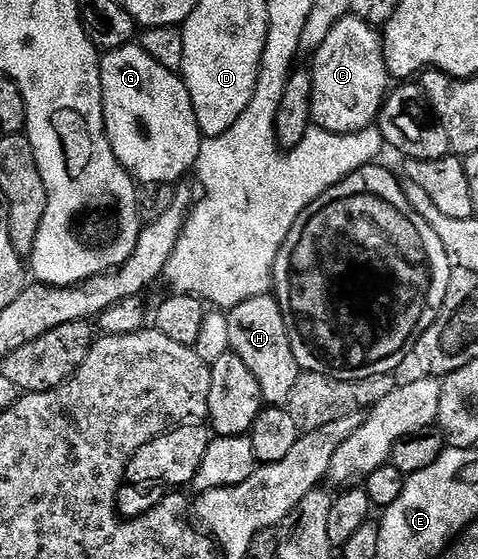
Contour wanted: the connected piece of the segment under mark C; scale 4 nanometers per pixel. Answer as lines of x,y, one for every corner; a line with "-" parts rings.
348,17
337,21
333,29
329,29
329,37
320,45
318,51
314,52
315,64
309,67
311,72
311,118
314,126
324,127
324,132
332,135
351,135
355,131
363,131
372,126
378,120
379,109
383,100
389,94
389,76
387,67
383,64
383,44
369,40
377,35
376,28
363,19

